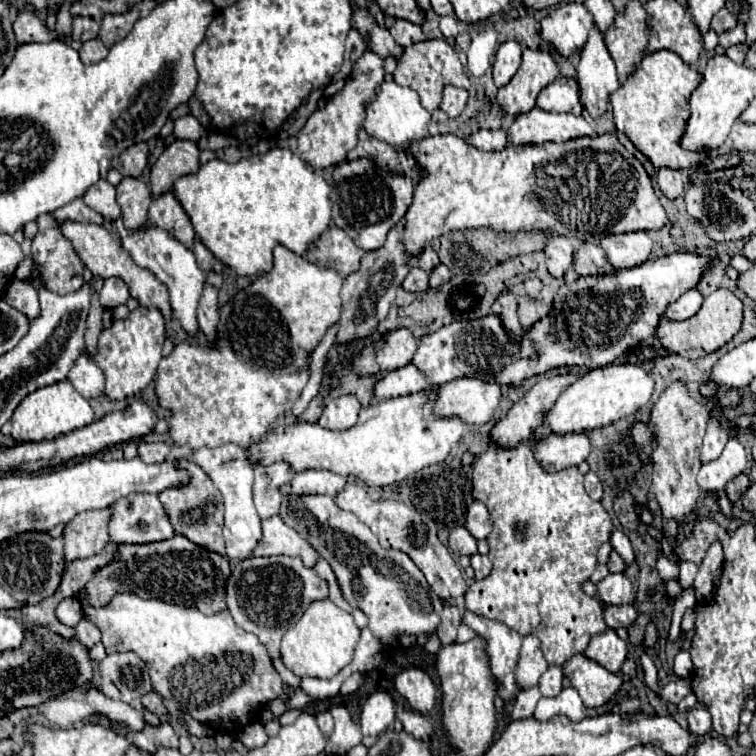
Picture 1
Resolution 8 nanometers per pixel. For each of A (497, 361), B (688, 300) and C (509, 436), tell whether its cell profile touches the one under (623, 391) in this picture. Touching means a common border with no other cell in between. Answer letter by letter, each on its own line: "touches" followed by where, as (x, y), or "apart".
A: touches (601, 367)
B: apart
C: touches (556, 400)

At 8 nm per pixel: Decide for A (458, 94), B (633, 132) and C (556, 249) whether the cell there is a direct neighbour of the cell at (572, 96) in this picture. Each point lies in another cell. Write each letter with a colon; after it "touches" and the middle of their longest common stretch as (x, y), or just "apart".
A: apart
B: apart
C: apart

